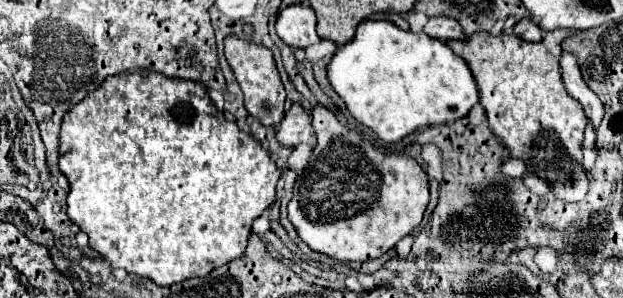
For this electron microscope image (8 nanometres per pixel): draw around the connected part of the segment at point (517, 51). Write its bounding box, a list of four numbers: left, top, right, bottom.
[447,32,587,184]

